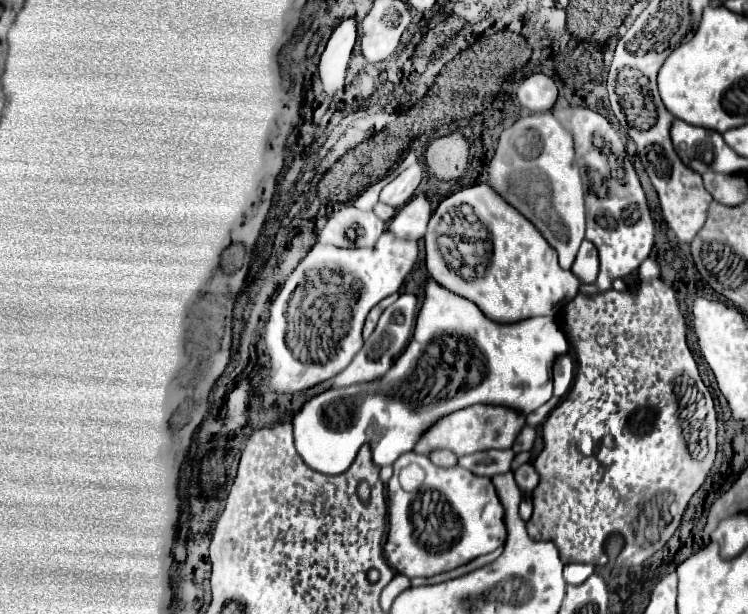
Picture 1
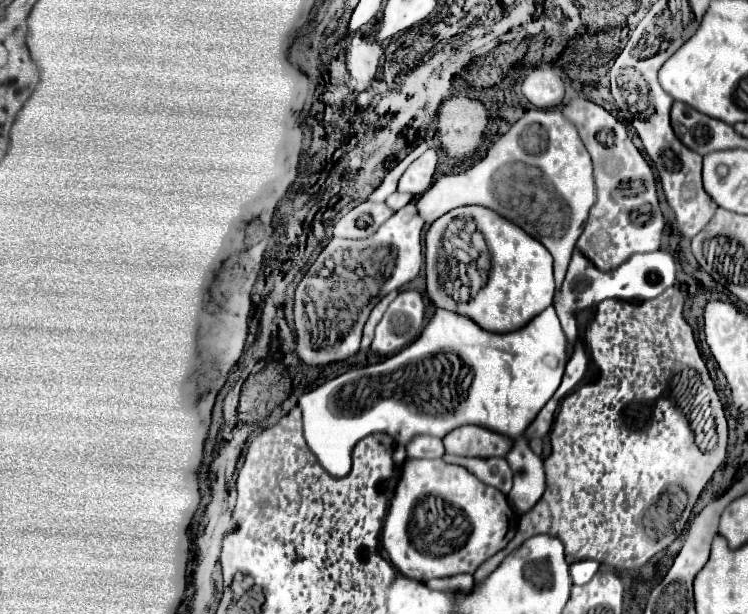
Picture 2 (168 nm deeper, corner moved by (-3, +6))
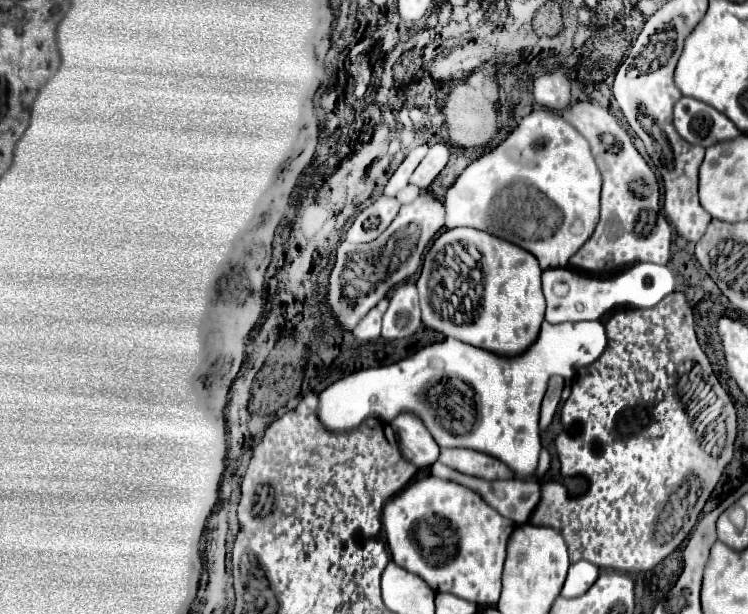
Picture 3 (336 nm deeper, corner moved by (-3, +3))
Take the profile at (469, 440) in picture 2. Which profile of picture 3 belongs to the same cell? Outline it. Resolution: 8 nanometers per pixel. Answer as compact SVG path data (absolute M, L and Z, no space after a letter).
M443 448L439 462L463 472L463 474L473 474L481 476L487 480L495 478L511 478L511 470L497 460L495 456L469 450L469 448Z

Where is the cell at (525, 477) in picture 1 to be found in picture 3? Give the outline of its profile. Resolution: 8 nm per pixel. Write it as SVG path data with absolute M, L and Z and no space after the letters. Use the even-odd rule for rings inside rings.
M545 320L537 340L517 356L497 356L485 348L477 348L461 340L445 338L441 342L423 346L415 354L395 364L365 368L333 382L319 394L317 420L327 432L341 434L341 432L359 428L361 422L365 422L367 418L383 418L383 422L393 422L393 418L397 418L399 414L409 412L421 418L421 422L427 426L427 430L431 432L439 448L471 448L471 450L491 454L509 466L509 470L513 472L513 478L523 482L539 482L539 476L537 476L537 460L541 450L539 408L547 392L549 378L575 376L575 372L581 366L595 362L605 350L605 346L607 346L607 336L601 322L549 324ZM471 410L475 414L473 422L461 428L459 422L463 414Z

